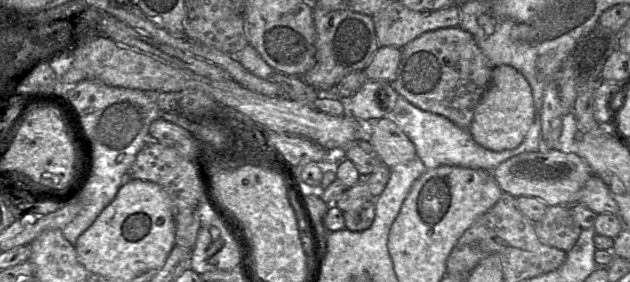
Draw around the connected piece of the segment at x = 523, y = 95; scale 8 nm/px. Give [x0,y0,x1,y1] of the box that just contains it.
[469,67,534,152]

